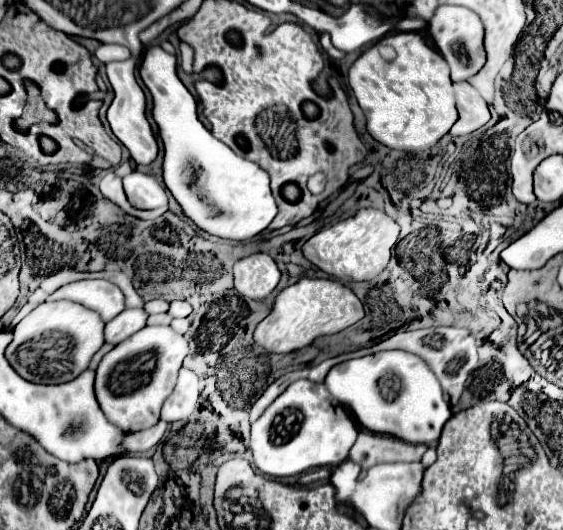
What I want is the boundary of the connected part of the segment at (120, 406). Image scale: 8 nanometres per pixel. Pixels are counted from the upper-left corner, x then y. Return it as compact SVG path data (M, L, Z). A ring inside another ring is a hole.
M146 326L112 348L96 370L96 398L106 418L124 432L138 432L160 420L160 408L176 386L176 376L188 354L188 340L170 326Z

